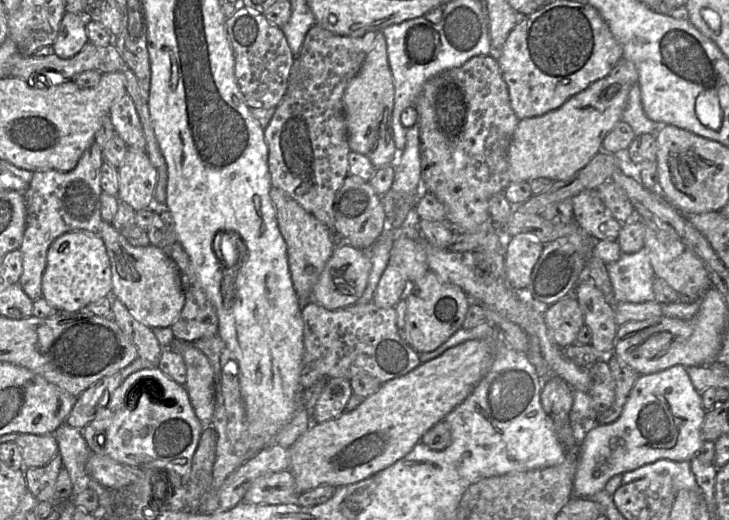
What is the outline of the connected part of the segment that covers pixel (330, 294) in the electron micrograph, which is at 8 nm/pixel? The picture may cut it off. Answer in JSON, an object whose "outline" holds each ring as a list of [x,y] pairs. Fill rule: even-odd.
{"outline":[[[349,244],[334,247],[333,253],[322,270],[312,290],[312,299],[326,308],[336,310],[355,304],[364,293],[371,271],[369,252]]]}

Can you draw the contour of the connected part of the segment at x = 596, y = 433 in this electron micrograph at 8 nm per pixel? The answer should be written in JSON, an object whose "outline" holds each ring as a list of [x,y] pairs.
{"outline":[[[683,365],[641,375],[634,384],[619,418],[610,424],[596,424],[579,444],[579,457],[573,483],[574,498],[590,498],[607,482],[645,464],[660,459],[690,461],[704,440],[701,436],[706,410]]]}

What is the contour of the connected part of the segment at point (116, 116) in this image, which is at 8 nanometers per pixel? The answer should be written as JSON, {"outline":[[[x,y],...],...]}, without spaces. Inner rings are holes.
{"outline":[[[125,93],[110,107],[109,117],[118,134],[128,148],[145,150],[146,140],[135,105]]]}

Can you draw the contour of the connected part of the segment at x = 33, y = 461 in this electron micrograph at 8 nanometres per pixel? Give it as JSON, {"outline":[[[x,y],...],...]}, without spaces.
{"outline":[[[19,434],[14,443],[21,450],[24,469],[42,467],[58,454],[53,434]]]}

